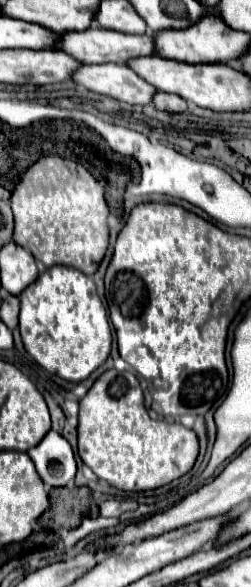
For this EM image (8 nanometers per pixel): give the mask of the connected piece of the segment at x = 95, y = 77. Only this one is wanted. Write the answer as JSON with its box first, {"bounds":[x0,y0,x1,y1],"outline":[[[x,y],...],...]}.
{"bounds":[74,65,156,105],"outline":[[[82,65],[76,71],[74,81],[94,93],[132,105],[150,105],[156,95],[156,87],[146,83],[126,65]]]}

